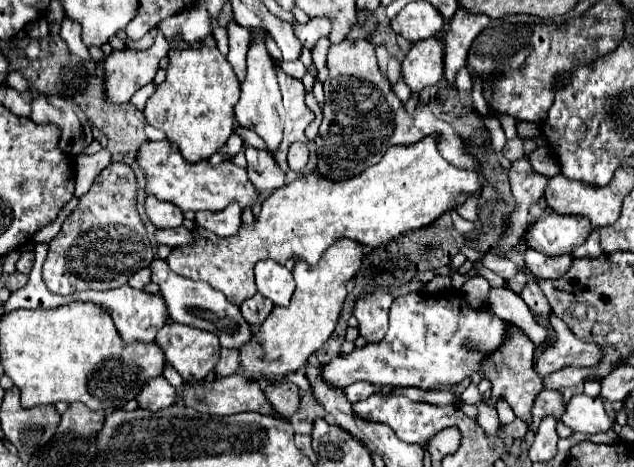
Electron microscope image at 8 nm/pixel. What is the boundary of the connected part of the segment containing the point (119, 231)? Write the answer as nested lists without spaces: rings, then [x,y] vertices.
[[[111,163],[93,181],[91,189],[81,197],[77,209],[65,219],[59,235],[49,243],[47,261],[43,265],[43,279],[51,293],[71,295],[75,291],[105,291],[117,289],[129,281],[129,277],[143,267],[149,267],[155,259],[147,229],[137,213],[137,179],[129,165]]]

